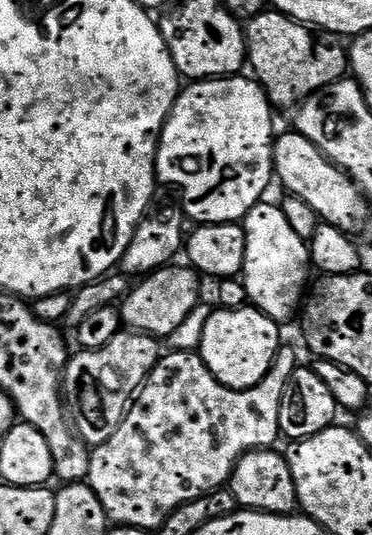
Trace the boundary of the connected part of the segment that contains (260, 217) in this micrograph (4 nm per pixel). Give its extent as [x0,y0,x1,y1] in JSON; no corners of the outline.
[241,201,312,325]

